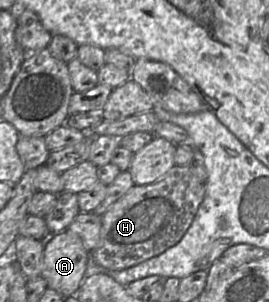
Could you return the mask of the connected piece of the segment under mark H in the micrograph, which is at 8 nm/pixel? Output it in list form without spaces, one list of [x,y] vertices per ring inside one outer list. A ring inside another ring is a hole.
[[[176,164],[156,182],[134,185],[102,215],[99,243],[91,253],[94,262],[106,269],[123,270],[160,255],[182,239],[205,193],[205,182],[188,166]]]

